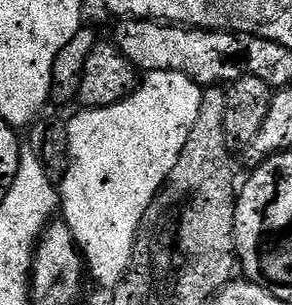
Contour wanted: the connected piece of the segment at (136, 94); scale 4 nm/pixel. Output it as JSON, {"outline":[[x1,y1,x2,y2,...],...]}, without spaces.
{"outline":[[151,71,146,79,137,84,130,96,111,107,86,109,74,120,69,120,70,129,70,168,61,176,62,215,70,227,74,240,78,243,84,260,85,270,102,287,116,289,126,277,130,268,134,242,138,236,138,226,158,191,172,173,184,141,200,117,200,101,203,88,193,83,184,73,175,71]]}

